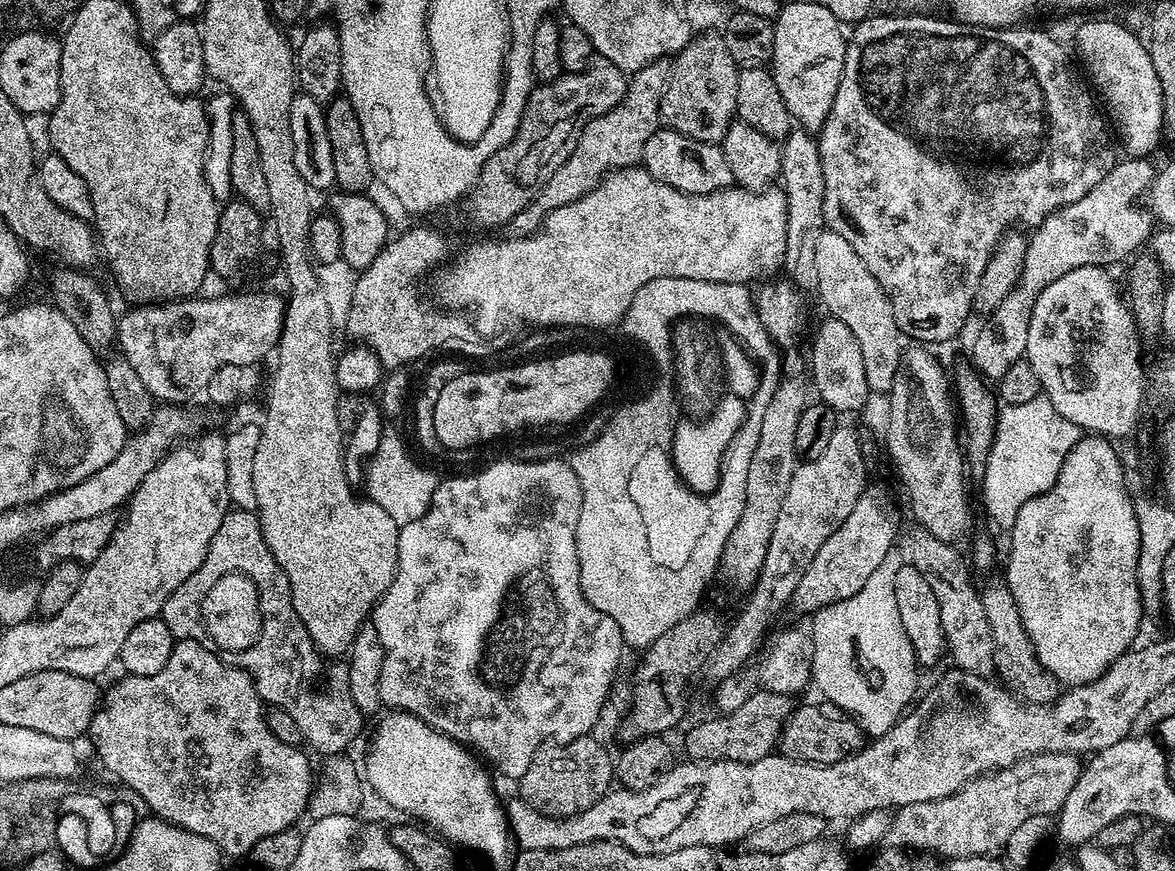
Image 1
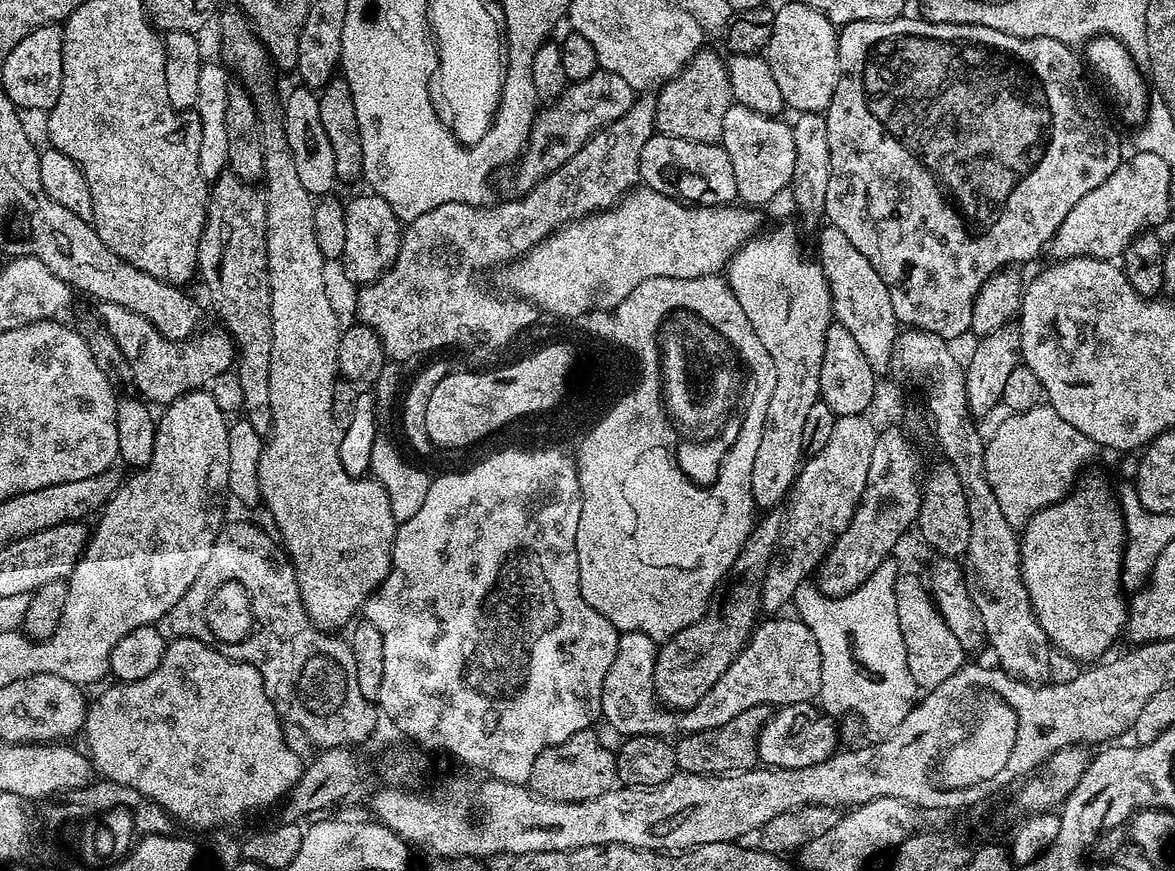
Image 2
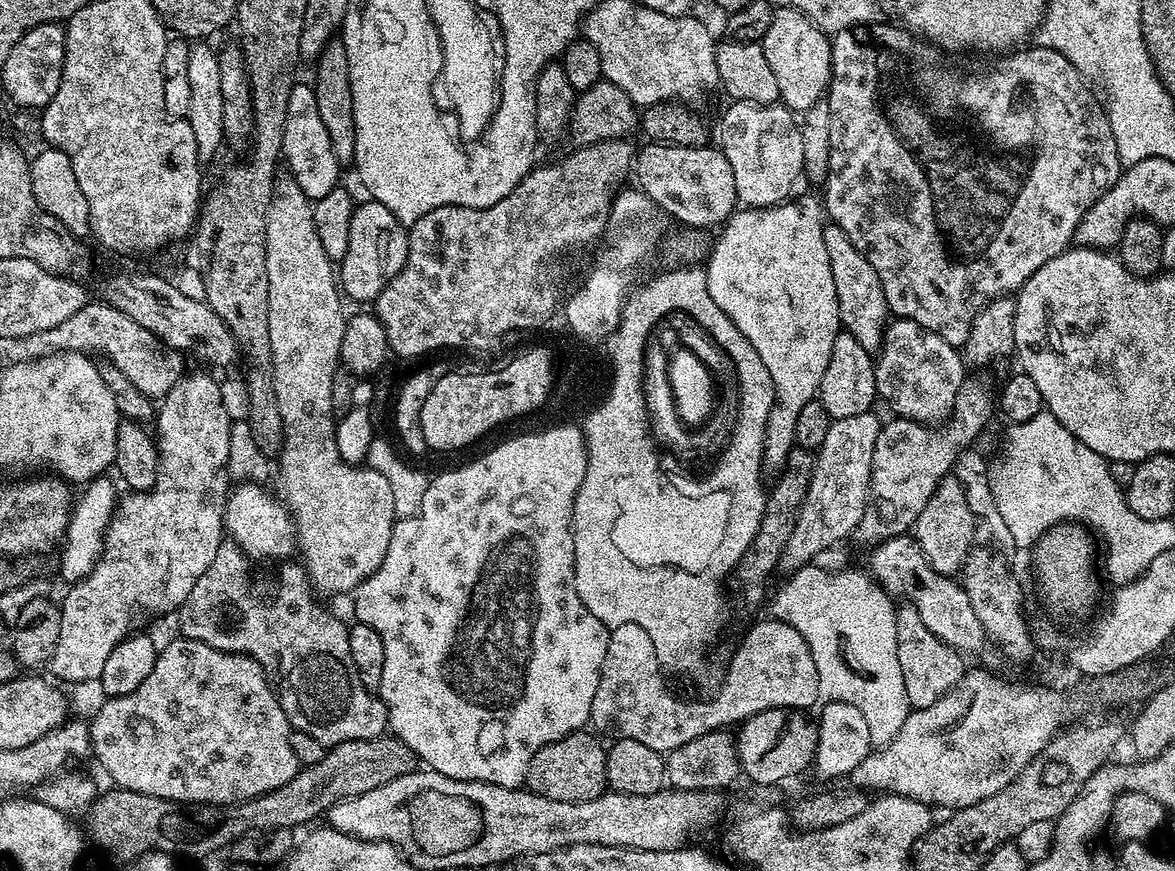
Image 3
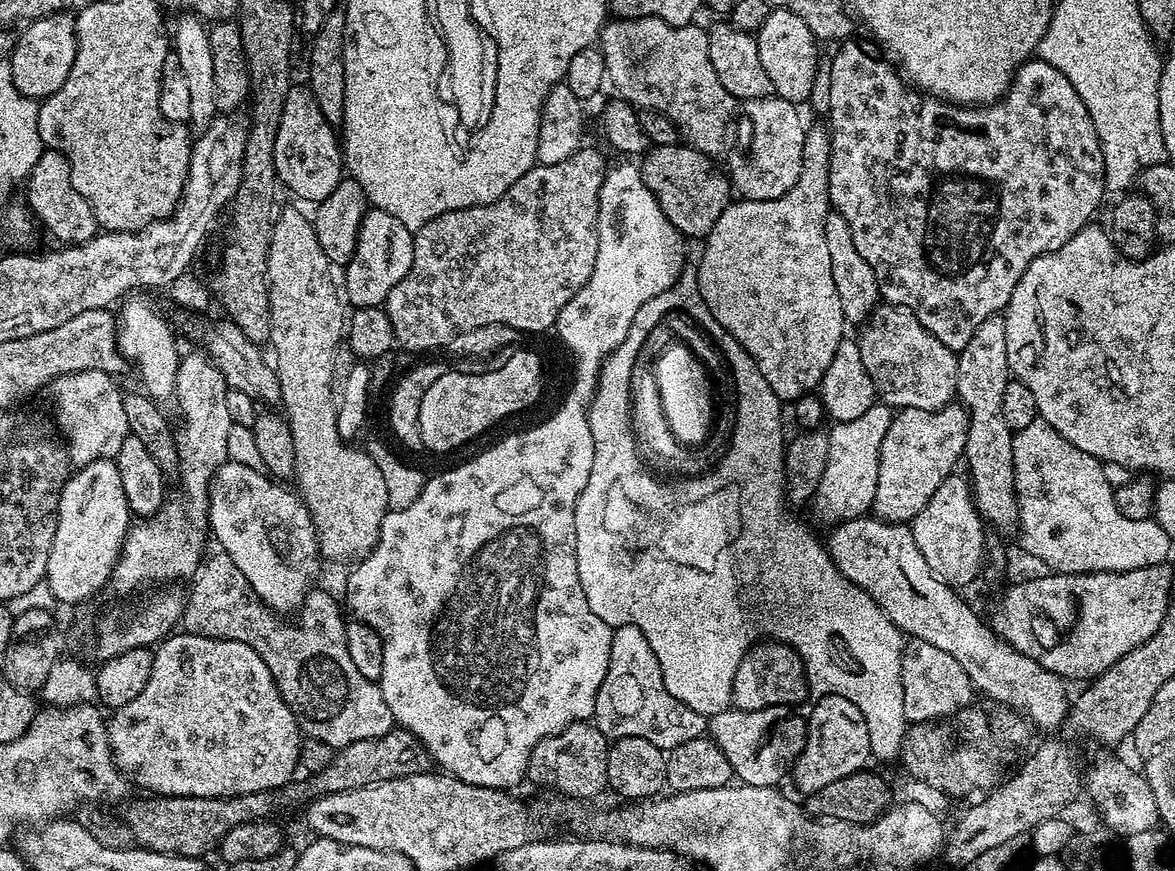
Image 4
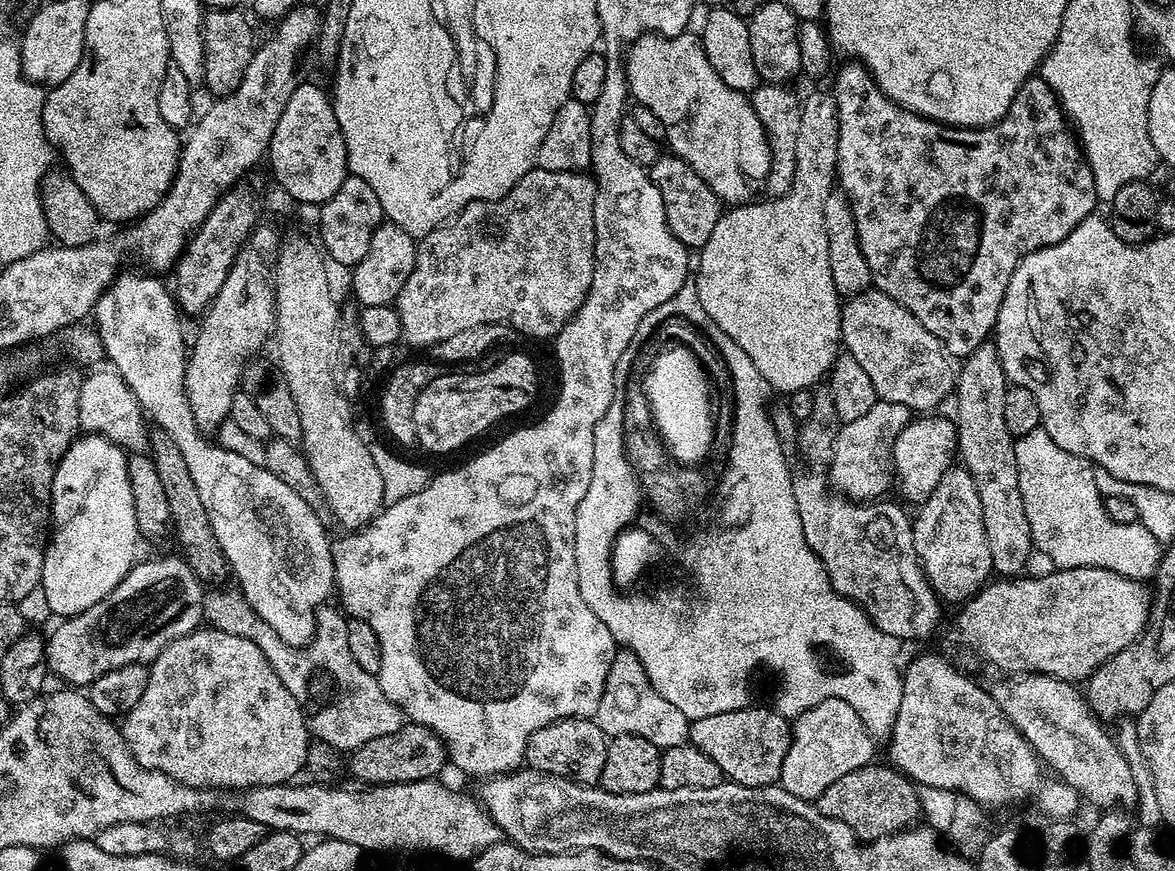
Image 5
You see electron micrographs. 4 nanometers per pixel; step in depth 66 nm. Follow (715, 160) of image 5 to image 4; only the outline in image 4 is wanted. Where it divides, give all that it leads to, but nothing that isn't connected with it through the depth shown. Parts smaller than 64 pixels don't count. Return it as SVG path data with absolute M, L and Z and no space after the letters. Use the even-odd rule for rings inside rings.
M637 16L635 18L612 18L605 23L600 29L600 39L598 47L600 53L604 56L606 62L606 70L608 71L606 80L609 85L613 84L616 87L615 95L619 99L628 101L633 108L637 110L651 110L658 112L671 120L677 129L686 137L687 143L697 151L705 154L713 154L720 148L720 143L724 140L724 135L728 132L728 127L732 124L732 115L738 112L738 101L728 93L726 86L722 86L722 82L718 82L718 74L714 74L714 66L710 66L710 50L708 49L708 34L702 27L696 28L695 23L687 24L686 26L670 26L670 22L666 22L660 16Z

